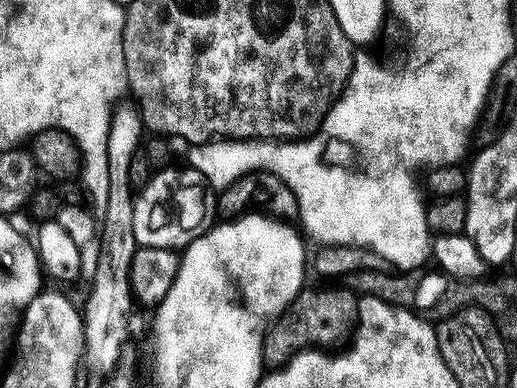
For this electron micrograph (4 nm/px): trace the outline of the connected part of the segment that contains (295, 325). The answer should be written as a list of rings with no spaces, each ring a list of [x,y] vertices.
[[[301,289],[296,299],[290,303],[264,335],[262,362],[268,368],[283,368],[292,361],[295,354],[304,350],[336,346],[344,336],[351,335],[358,316],[358,298],[348,290],[308,290]]]

